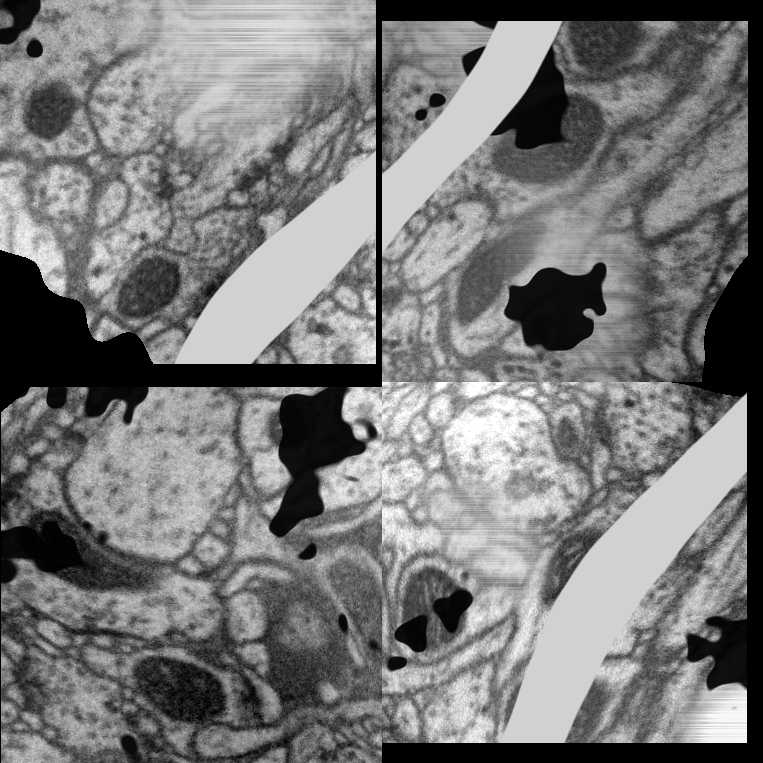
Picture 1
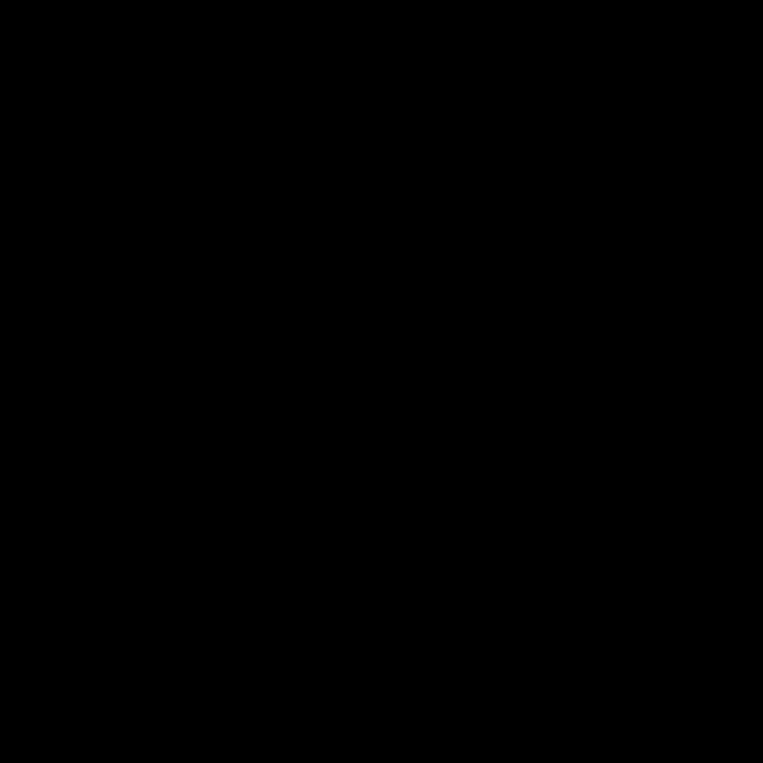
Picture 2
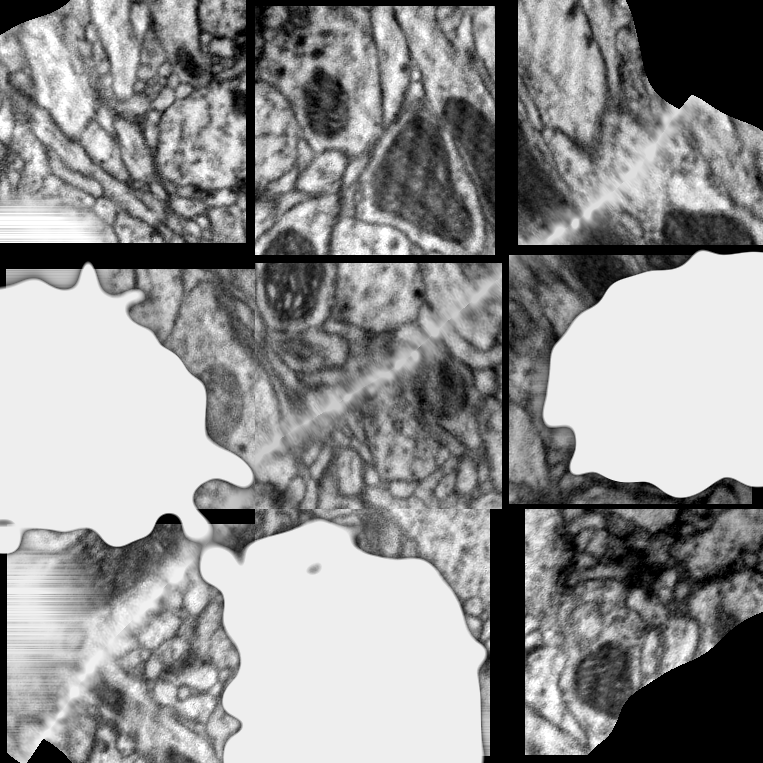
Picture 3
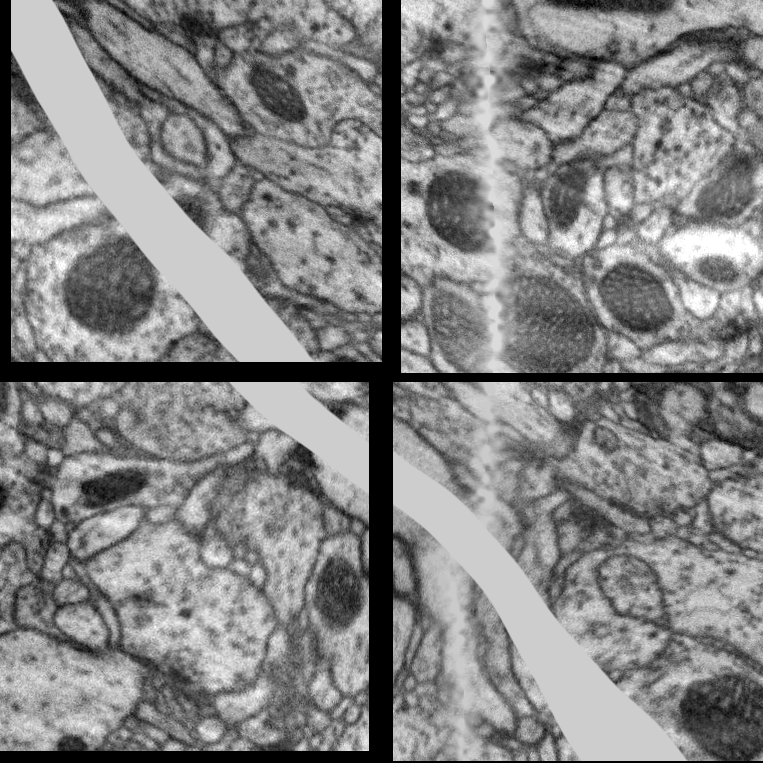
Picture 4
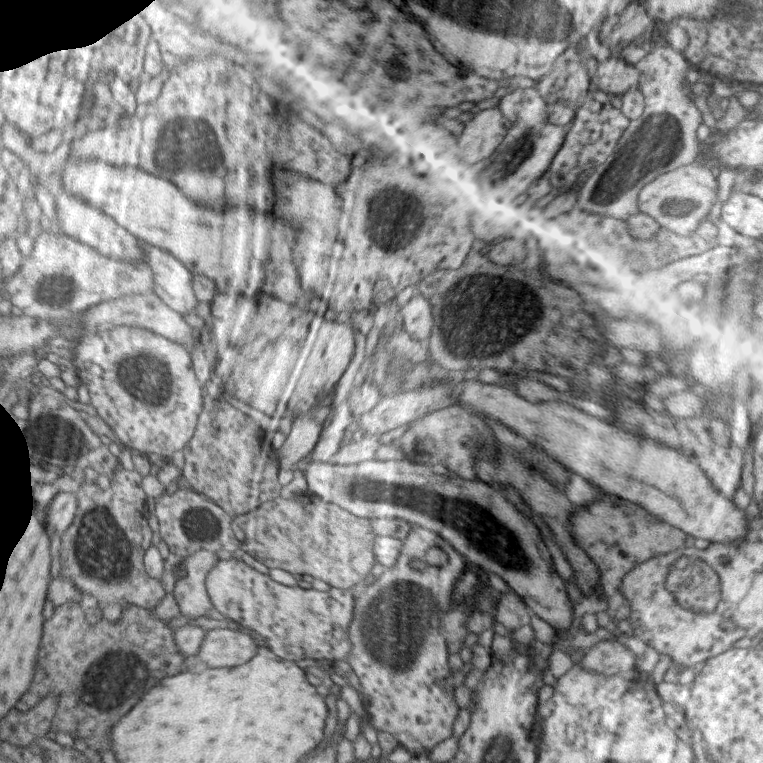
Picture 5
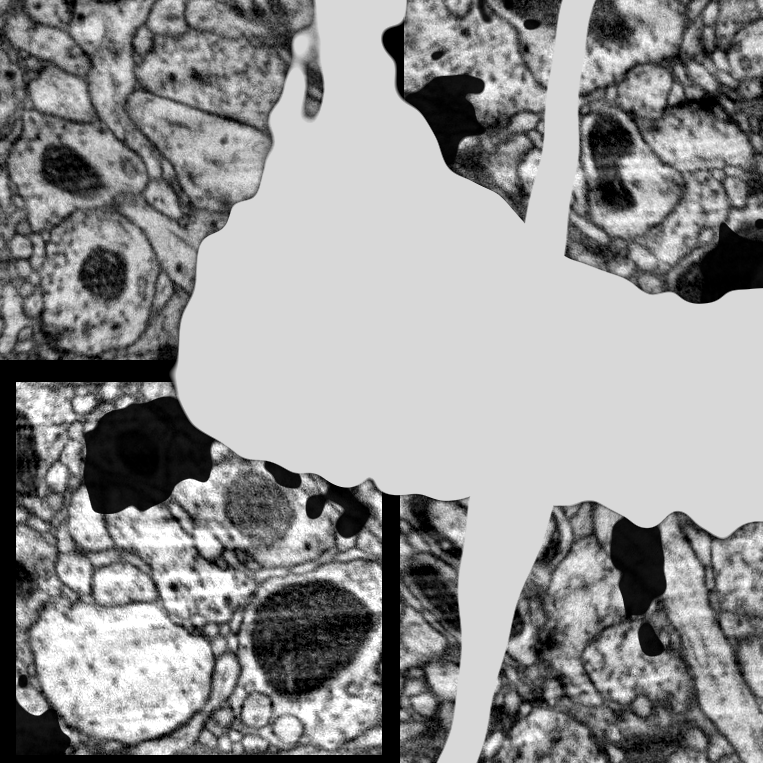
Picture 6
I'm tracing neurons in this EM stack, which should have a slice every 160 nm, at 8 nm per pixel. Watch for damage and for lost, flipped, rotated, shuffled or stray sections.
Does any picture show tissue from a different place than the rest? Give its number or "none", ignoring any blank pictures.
none

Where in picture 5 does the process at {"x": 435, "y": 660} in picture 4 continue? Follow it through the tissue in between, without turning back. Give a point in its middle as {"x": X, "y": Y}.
{"x": 511, "y": 612}

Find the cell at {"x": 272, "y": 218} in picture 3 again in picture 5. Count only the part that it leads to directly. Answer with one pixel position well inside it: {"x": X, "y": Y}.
{"x": 174, "y": 285}

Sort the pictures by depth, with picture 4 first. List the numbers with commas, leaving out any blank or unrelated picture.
4, 5, 6, 3, 1

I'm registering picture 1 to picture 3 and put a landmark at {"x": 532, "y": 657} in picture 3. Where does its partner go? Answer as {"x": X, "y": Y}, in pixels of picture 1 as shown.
{"x": 162, "y": 208}

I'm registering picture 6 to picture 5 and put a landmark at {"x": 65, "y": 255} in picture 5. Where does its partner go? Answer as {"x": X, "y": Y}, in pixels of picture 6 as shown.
{"x": 54, "y": 132}

